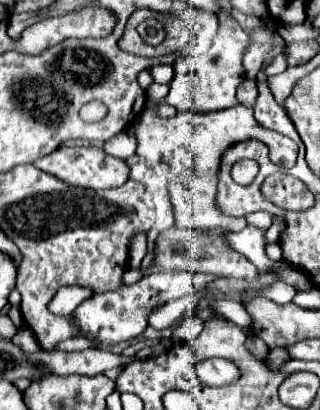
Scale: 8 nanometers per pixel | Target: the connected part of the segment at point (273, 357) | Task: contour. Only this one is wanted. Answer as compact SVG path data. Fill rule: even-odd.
M274 348L269 353L266 362L271 368L280 368L286 361L290 360L288 351L285 348Z

